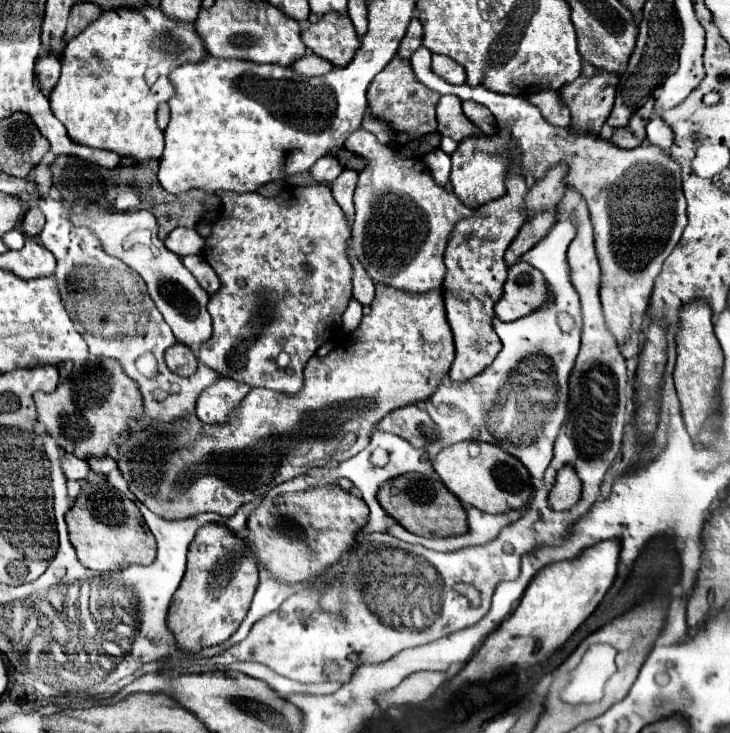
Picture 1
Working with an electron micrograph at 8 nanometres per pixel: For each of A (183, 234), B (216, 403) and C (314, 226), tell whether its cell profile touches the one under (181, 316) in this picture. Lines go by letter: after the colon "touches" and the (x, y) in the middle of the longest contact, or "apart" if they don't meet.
A: touches (171, 250)
B: apart
C: touches (211, 321)

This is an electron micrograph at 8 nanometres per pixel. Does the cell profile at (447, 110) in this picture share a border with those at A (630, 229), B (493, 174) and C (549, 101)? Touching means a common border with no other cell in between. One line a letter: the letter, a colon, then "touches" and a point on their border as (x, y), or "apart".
A: touches (455, 95)
B: touches (471, 136)
C: apart

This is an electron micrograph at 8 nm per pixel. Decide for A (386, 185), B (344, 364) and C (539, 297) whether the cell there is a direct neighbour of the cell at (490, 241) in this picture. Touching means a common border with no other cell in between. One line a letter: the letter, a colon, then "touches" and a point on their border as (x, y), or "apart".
A: touches (446, 247)
B: touches (450, 330)
C: touches (502, 293)

